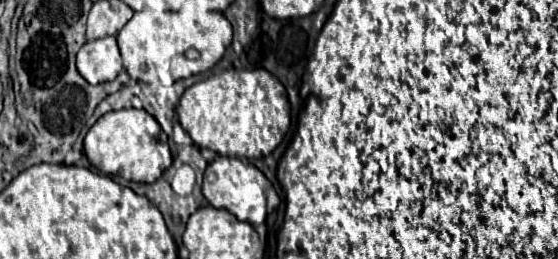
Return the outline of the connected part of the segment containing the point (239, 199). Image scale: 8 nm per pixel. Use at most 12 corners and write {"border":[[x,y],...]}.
{"border":[[216,158],[202,194],[242,222],[266,220],[272,183],[250,162]]}

